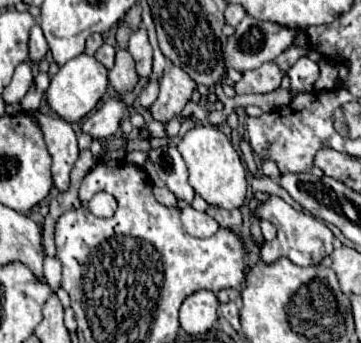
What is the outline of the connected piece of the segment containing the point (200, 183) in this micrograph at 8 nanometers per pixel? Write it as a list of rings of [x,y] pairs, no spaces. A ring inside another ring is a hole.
[[[195,125],[187,131],[177,149],[187,163],[189,183],[197,195],[201,195],[209,205],[223,209],[237,209],[247,201],[247,171],[241,163],[239,153],[233,149],[231,141],[213,125]]]

